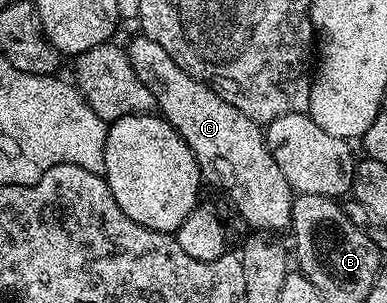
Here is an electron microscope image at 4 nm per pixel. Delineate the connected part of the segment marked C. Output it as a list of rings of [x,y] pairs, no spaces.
[[[137,35],[127,45],[127,52],[131,67],[135,67],[135,75],[139,75],[143,87],[155,95],[160,116],[171,122],[187,147],[191,147],[202,178],[209,182],[217,177],[226,195],[233,200],[238,215],[250,225],[250,230],[288,230],[293,219],[295,194],[287,179],[283,179],[283,171],[279,171],[279,163],[275,163],[267,147],[262,126],[226,101],[212,85],[179,67],[179,63],[175,63],[175,59],[149,37]]]

